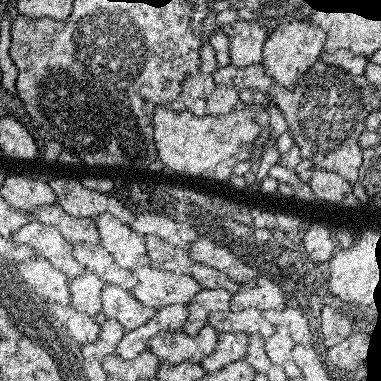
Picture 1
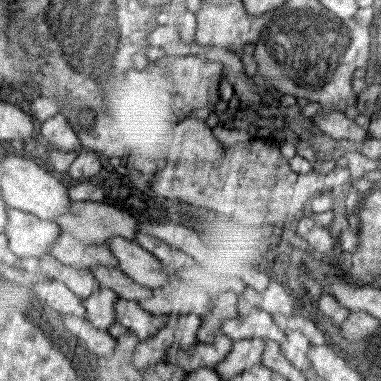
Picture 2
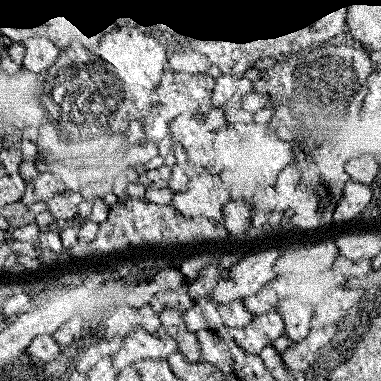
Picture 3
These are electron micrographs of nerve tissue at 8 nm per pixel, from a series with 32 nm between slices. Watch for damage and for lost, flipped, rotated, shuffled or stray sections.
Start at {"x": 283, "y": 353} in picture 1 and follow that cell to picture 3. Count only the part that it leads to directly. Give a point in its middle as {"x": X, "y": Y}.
{"x": 100, "y": 380}

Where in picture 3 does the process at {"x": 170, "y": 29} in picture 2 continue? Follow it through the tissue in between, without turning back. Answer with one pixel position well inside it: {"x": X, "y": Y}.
{"x": 253, "y": 102}

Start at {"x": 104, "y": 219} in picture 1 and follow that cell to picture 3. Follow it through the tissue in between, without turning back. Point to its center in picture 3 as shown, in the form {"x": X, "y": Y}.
{"x": 249, "y": 276}

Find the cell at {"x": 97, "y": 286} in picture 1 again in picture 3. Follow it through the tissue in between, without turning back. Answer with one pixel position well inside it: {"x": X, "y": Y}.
{"x": 296, "y": 319}

